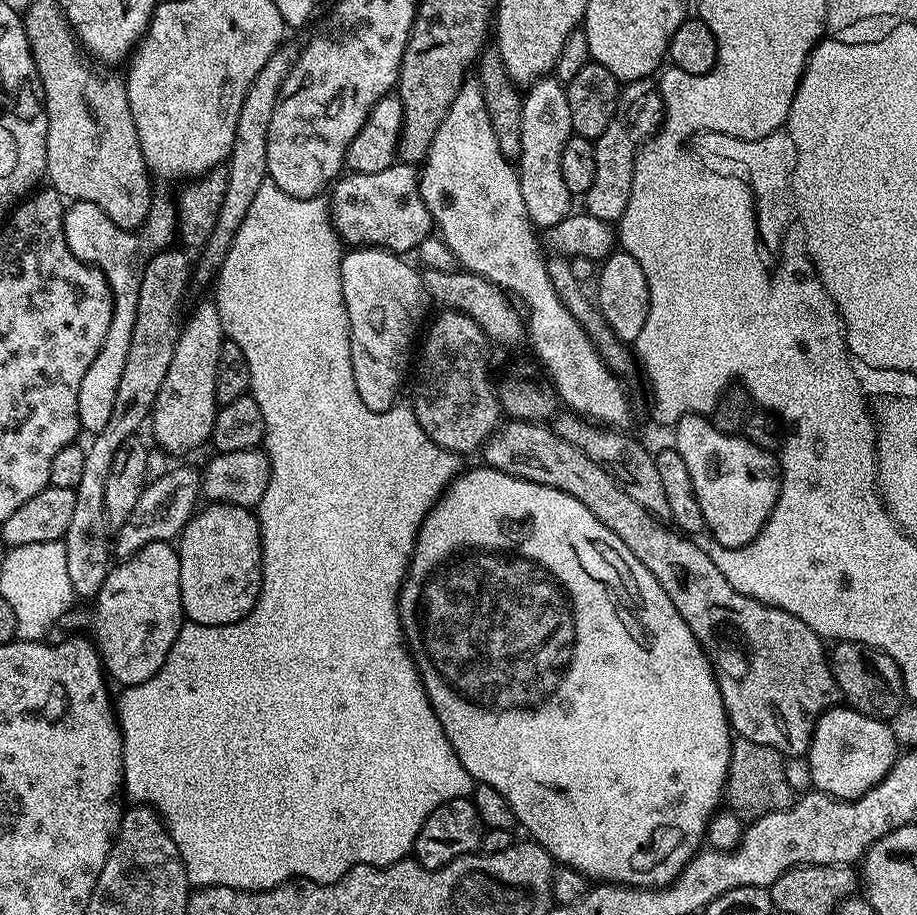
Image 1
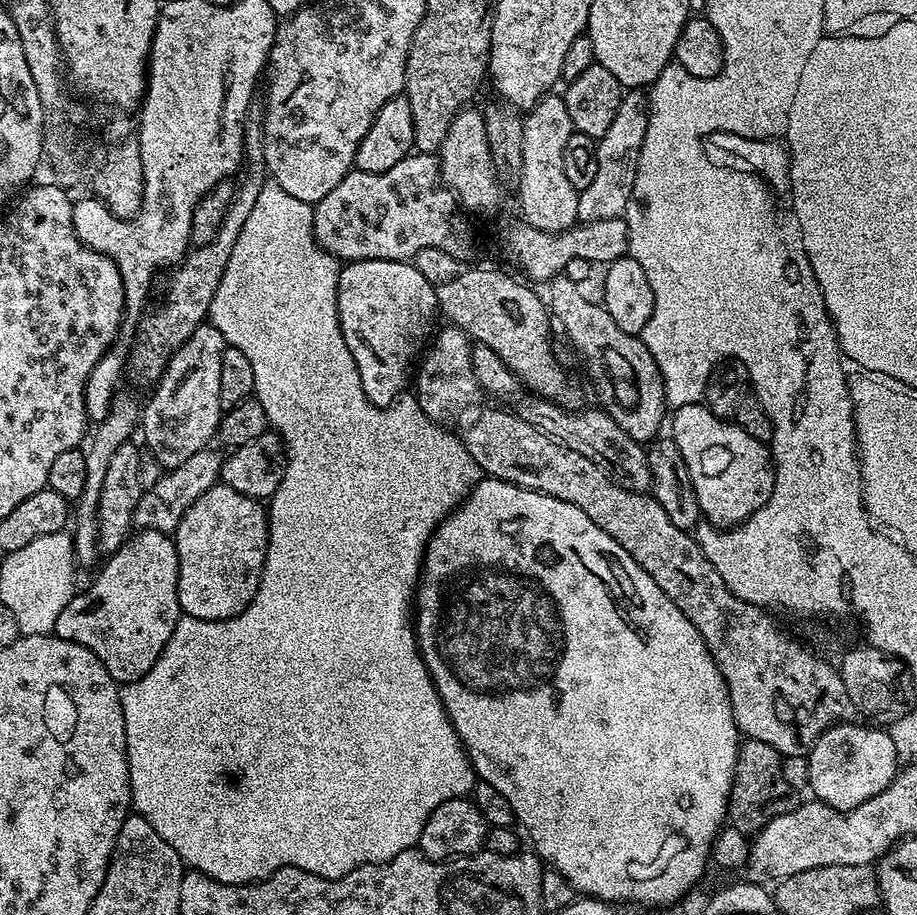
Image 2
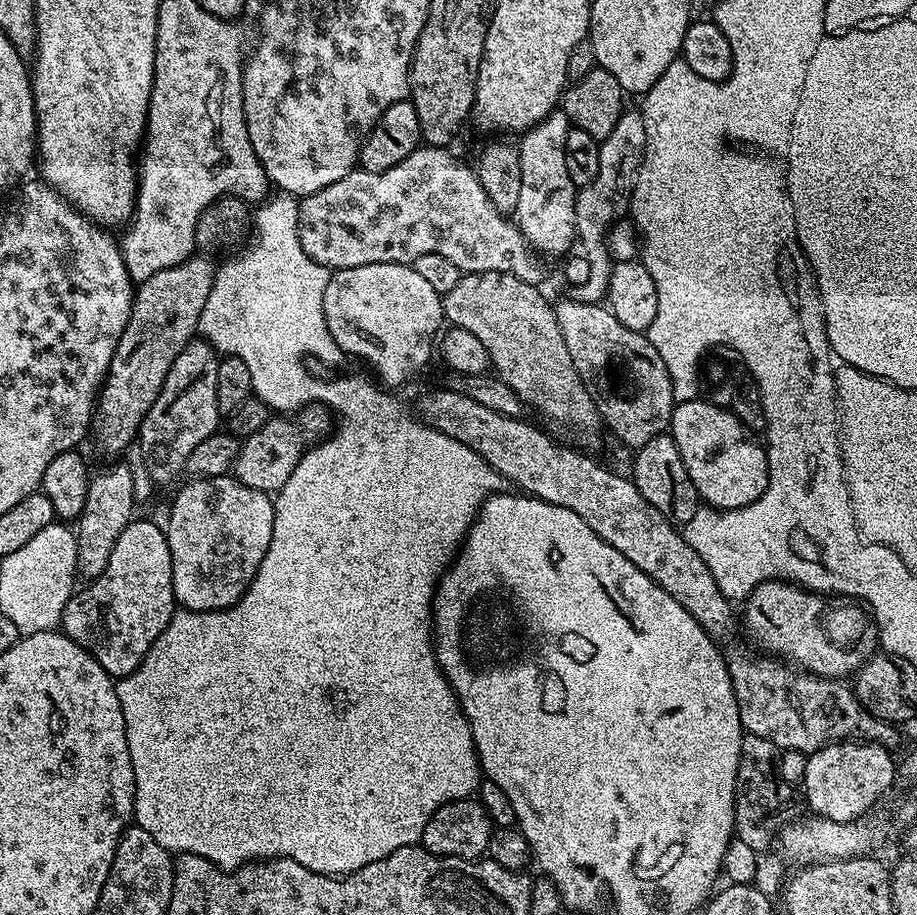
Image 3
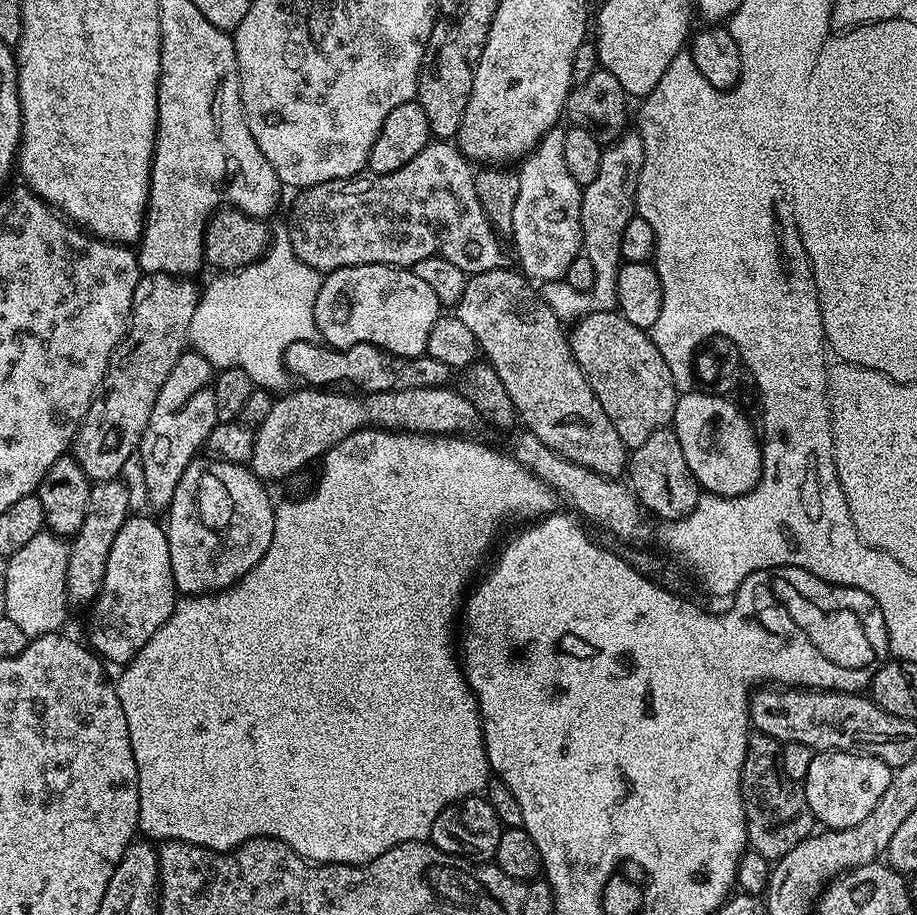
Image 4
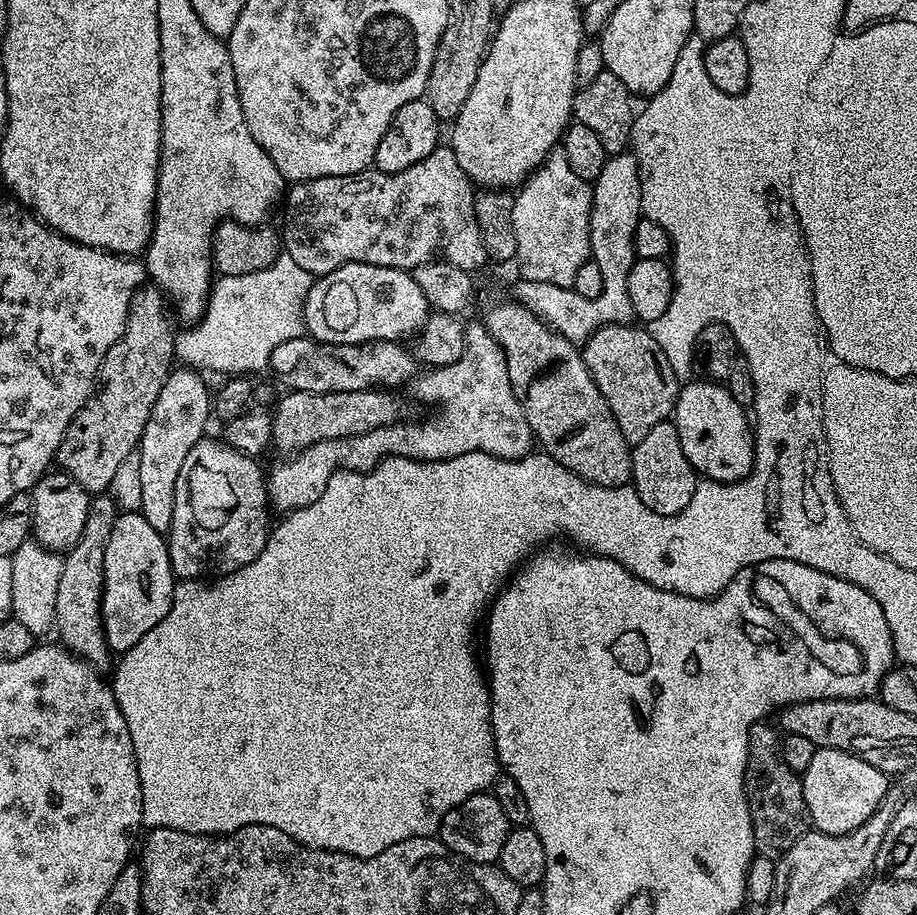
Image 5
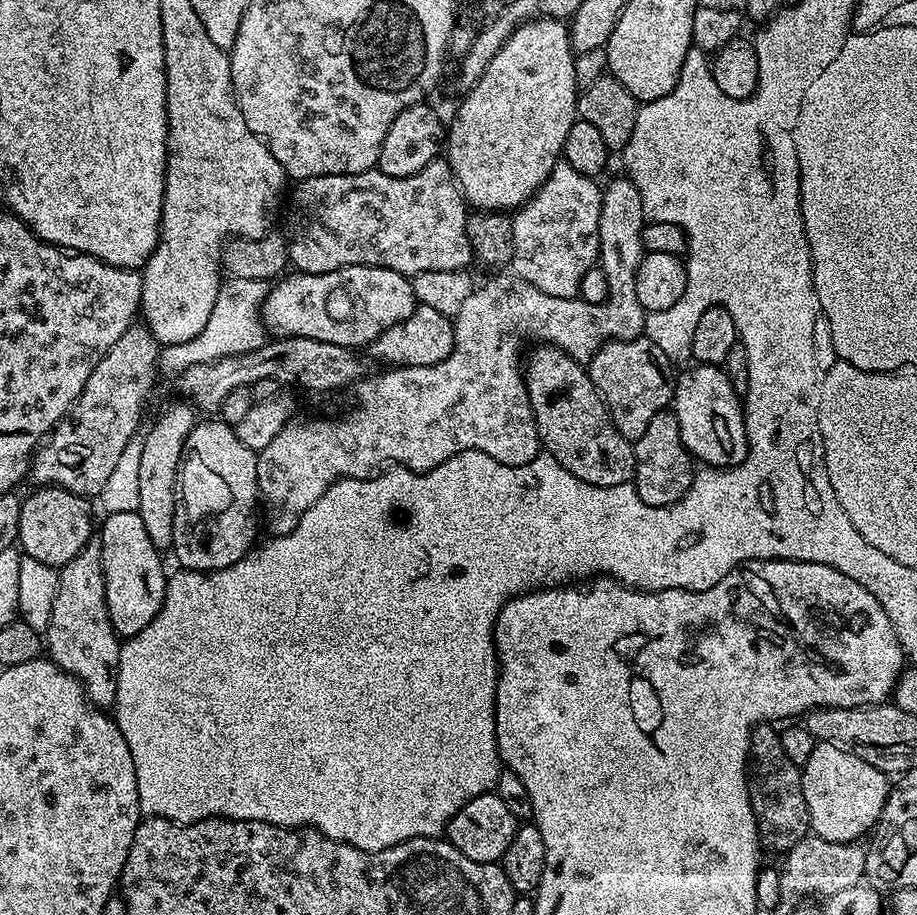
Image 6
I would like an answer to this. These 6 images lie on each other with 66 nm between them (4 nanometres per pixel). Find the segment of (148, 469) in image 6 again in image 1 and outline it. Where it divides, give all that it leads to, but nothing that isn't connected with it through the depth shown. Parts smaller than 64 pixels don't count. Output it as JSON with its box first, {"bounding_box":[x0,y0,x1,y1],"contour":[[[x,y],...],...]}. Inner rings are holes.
{"bounding_box":[150,298,226,452],"contour":[[[208,298],[192,308],[183,321],[180,336],[174,346],[174,358],[170,358],[170,370],[158,390],[158,398],[152,407],[150,429],[156,435],[155,442],[164,452],[188,452],[199,444],[207,445],[212,439],[216,417],[216,379],[218,378],[218,354],[222,354],[222,342],[226,339],[222,318],[218,318],[215,299]]]}

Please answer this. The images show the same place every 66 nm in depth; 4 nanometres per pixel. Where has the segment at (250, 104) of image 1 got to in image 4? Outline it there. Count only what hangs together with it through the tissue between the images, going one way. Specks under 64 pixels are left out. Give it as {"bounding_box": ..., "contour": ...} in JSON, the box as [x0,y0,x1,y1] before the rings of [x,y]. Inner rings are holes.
{"bounding_box":[74,272,202,482],"contour":[[[148,272],[141,275],[138,286],[134,286],[132,319],[128,321],[128,332],[110,358],[102,391],[92,401],[90,410],[76,432],[74,455],[89,480],[99,482],[117,479],[124,471],[126,458],[137,455],[140,439],[150,422],[150,410],[154,410],[154,402],[158,398],[158,390],[162,390],[166,378],[170,378],[174,362],[178,362],[180,355],[189,347],[190,322],[194,319],[194,310],[202,291],[201,285],[196,285],[196,282],[192,278],[171,276],[165,272]]]}

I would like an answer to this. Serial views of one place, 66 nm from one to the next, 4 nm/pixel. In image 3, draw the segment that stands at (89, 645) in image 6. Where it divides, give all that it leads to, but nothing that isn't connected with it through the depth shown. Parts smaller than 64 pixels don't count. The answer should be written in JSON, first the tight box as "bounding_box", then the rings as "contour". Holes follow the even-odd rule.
{"bounding_box":[75,462,138,578],"contour":[[[112,462],[105,472],[100,472],[91,477],[88,481],[88,493],[86,494],[86,506],[84,513],[81,514],[78,527],[75,529],[77,540],[77,573],[81,577],[95,578],[102,574],[102,570],[106,570],[106,562],[110,562],[110,550],[114,550],[114,542],[118,542],[118,534],[122,534],[122,530],[126,530],[126,526],[132,523],[134,513],[132,511],[138,508],[136,499],[134,498],[134,477],[130,474],[130,466],[127,462]]]}

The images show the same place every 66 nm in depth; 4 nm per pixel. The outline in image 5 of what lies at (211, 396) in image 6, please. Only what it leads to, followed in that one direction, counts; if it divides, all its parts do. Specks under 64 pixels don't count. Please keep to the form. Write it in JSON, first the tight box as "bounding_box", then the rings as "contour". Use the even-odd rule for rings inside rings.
{"bounding_box":[271,334,418,392],"contour":[[[305,334],[290,338],[272,351],[271,371],[276,371],[275,379],[285,389],[293,392],[366,392],[369,390],[396,390],[399,384],[407,385],[418,375],[418,361],[411,351],[404,349],[403,343],[395,340],[373,340],[371,344],[323,344]]]}

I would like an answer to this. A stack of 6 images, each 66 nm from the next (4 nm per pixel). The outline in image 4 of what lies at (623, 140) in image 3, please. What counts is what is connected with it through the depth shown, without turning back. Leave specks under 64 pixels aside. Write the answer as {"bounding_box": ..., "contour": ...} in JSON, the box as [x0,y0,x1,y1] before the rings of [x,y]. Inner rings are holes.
{"bounding_box":[542,130,644,322],"contour":[[[628,130],[612,144],[604,148],[602,166],[598,166],[598,178],[582,188],[582,238],[583,255],[594,262],[594,286],[588,292],[574,290],[566,282],[552,282],[542,292],[542,299],[554,310],[561,322],[575,322],[586,315],[598,311],[613,311],[618,294],[618,274],[620,273],[620,251],[622,250],[622,230],[626,222],[636,215],[636,191],[638,178],[644,165],[644,143],[639,131]]]}

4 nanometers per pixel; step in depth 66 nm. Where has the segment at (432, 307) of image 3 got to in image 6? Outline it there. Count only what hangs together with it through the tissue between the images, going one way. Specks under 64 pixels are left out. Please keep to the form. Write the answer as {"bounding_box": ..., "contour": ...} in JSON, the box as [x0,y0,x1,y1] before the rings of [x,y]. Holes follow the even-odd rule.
{"bounding_box":[260,264,416,349],"contour":[[[368,264],[350,266],[338,272],[323,272],[322,274],[285,275],[277,279],[268,289],[267,296],[260,306],[260,318],[264,321],[265,329],[273,332],[273,337],[301,336],[302,338],[318,338],[318,342],[334,342],[343,348],[359,349],[371,344],[378,334],[382,334],[390,326],[410,318],[416,309],[416,295],[412,289],[409,277],[389,268],[372,268]]]}

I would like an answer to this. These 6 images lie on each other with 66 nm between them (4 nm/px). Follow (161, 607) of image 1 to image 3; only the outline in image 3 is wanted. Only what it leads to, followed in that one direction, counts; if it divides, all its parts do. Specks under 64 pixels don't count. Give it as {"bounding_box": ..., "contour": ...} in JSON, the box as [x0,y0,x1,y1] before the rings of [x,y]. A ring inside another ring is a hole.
{"bounding_box":[59,519,176,676],"contour":[[[133,519],[118,534],[106,570],[91,581],[89,588],[73,594],[66,602],[59,627],[108,671],[109,676],[129,676],[146,658],[152,643],[166,630],[176,611],[172,585],[172,559],[168,533],[148,520]]]}

